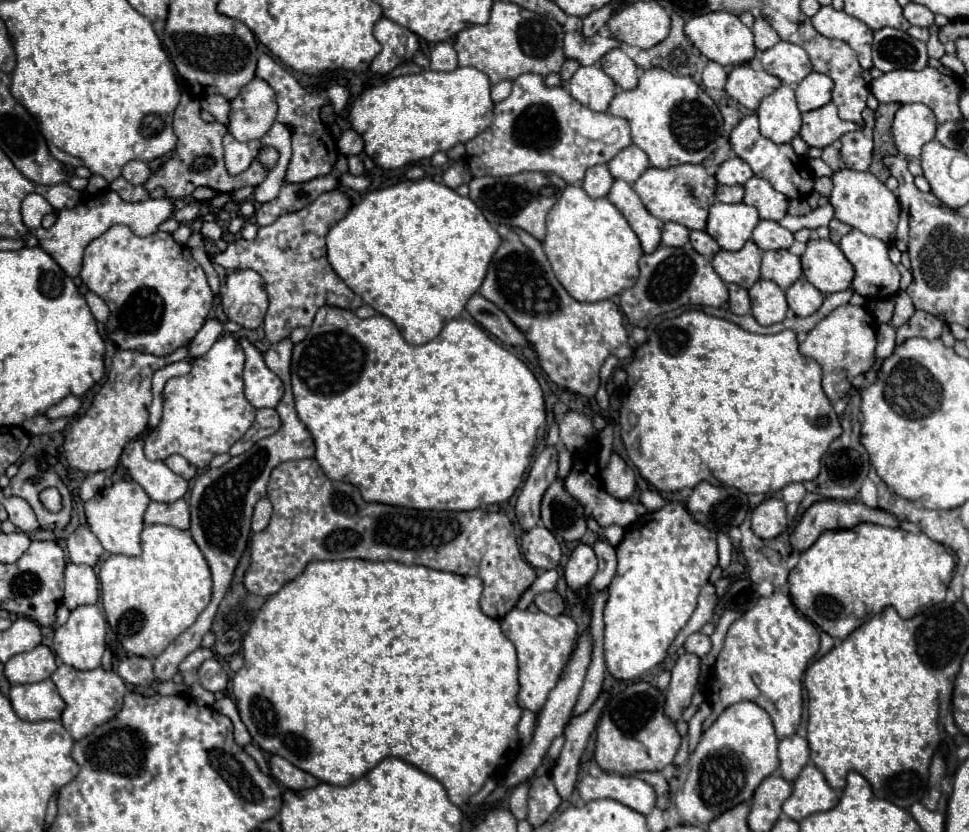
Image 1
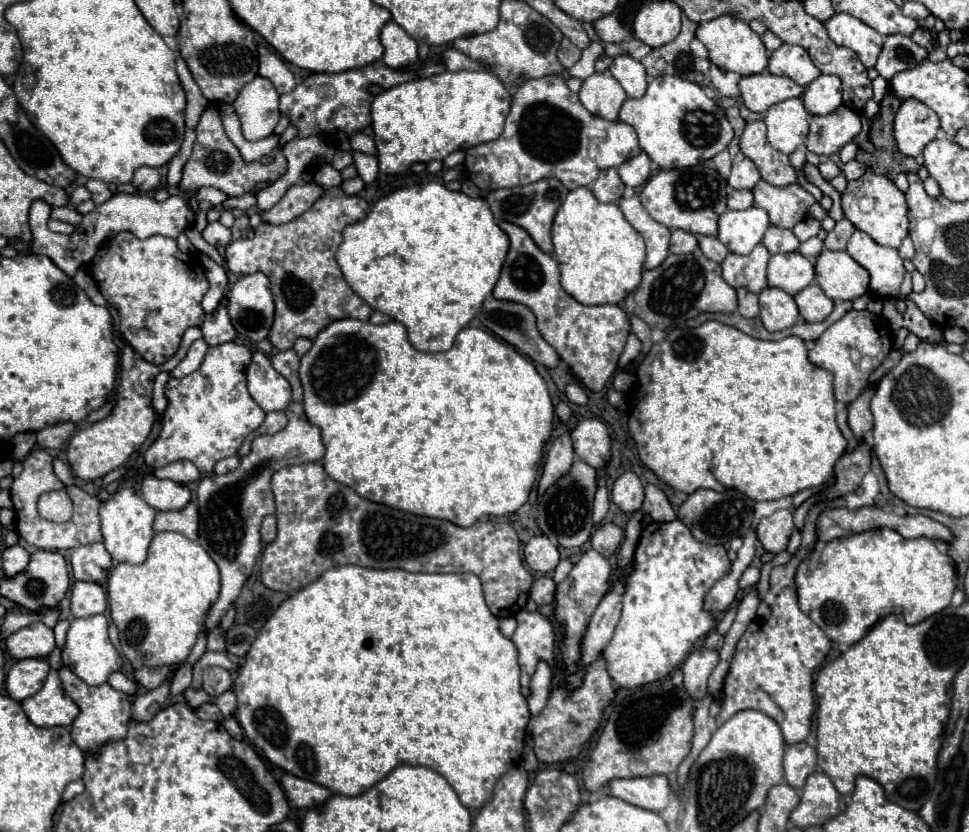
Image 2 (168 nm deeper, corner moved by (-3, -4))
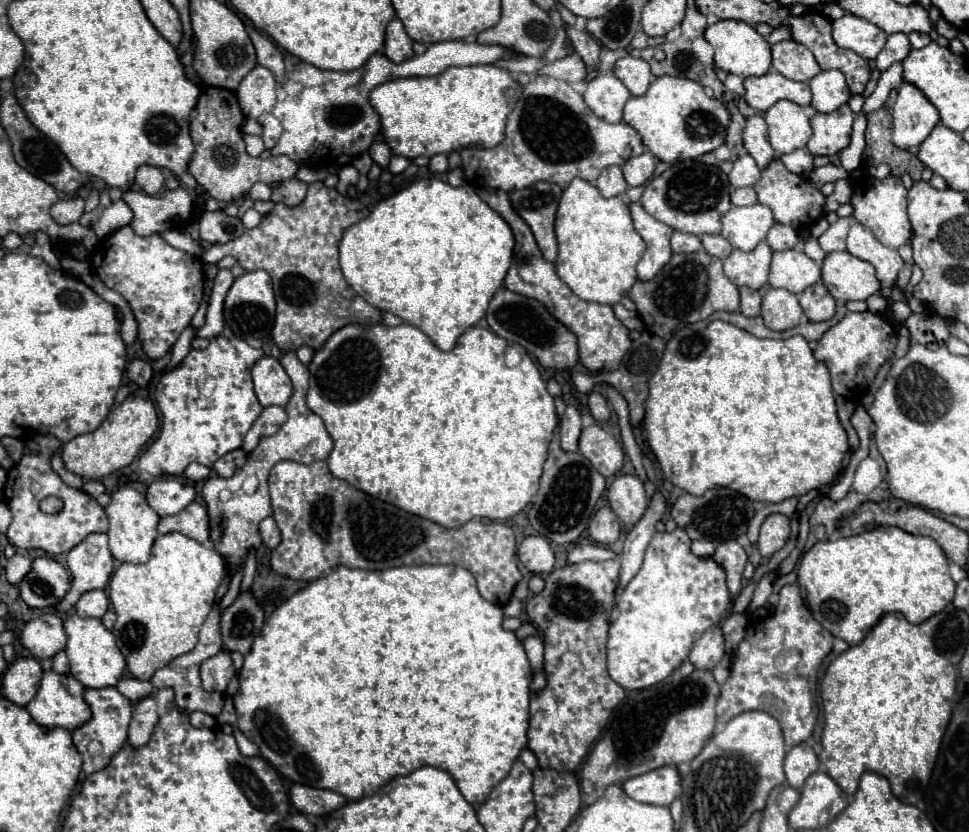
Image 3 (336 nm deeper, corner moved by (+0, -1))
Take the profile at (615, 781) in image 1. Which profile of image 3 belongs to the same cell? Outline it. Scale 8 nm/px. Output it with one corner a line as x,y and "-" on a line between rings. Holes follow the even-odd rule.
661,767
643,773
641,777
623,781
621,789
639,803
667,807
675,797
681,795
681,777
677,767

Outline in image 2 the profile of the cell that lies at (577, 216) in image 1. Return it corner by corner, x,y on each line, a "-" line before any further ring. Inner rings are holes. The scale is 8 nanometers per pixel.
576,188
568,194
564,204
560,206
554,226
552,226
552,242
554,242
554,258
560,266
562,288
582,304
618,304
632,290
638,288
642,266
646,258
644,238
632,228
632,224
624,218
618,204
602,204
596,200
590,188

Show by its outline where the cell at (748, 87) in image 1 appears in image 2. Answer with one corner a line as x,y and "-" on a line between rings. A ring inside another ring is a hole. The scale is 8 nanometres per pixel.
762,72
744,76
740,80
740,92
748,110
766,112
772,104
778,104
786,98
800,98
804,94
804,88
786,76

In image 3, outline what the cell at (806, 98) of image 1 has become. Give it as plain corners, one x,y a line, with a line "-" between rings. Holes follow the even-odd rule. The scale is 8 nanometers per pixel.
831,69
829,73
821,71
817,77
811,79
811,107
819,113
831,113
839,105
847,103
851,97
851,91
845,83
845,75
841,71

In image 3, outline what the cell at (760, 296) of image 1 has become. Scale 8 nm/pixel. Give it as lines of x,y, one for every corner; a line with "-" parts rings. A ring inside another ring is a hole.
769,289
763,295
761,317
769,329
785,331
801,321
803,311
799,307
797,295
789,293
787,289

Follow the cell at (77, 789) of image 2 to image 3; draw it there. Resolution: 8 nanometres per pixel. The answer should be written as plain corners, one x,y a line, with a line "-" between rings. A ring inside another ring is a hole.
87,687
85,693
83,693
83,699
91,709
91,719
87,723
83,723
81,727
71,731
73,733
73,743
75,743
77,751
81,753
83,760
79,782
83,782
89,773
95,773
95,771
103,769
111,761
111,757
125,745
127,727
129,727
129,721
131,721
131,711
133,711
131,701
127,697
123,697
115,687
103,687
103,689
-
91,749
96,752
100,751
100,755
94,755

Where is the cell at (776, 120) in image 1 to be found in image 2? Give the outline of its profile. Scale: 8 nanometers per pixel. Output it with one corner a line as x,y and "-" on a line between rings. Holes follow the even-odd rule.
790,98
768,108
768,142
782,154
792,154
808,136
808,112
800,98

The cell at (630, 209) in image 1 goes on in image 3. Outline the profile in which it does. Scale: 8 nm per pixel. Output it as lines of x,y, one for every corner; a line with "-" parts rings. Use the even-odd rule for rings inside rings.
629,203
629,211
637,233
647,243
647,251
637,263
637,275
639,279
653,279
671,257
669,239
673,229
651,217
639,203

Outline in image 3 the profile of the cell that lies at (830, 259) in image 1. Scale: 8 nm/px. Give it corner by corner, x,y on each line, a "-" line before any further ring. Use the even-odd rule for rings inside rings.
849,251
829,253
821,265
821,279
837,301
867,299
881,291
873,265

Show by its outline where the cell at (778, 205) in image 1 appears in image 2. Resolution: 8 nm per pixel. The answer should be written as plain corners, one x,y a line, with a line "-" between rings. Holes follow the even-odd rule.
760,180
752,192
754,204
764,208
770,216
770,222
780,228
794,228
806,218
808,208
816,202
814,196
800,184
772,186
766,180

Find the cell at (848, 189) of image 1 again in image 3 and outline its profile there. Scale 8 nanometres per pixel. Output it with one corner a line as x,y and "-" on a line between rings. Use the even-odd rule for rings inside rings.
863,177
853,183
853,195
851,201
853,205
853,217
867,229
873,231
873,235
885,245
899,249
911,239
911,223
907,219
907,189
903,187
899,177
885,177
885,179
875,179
875,177

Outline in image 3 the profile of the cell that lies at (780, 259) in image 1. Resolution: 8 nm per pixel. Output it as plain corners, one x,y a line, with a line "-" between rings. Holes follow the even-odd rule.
781,251
773,253
771,271
769,271
769,285
783,287
791,293
801,293
809,285
815,285
821,279
819,265
809,259
803,251

